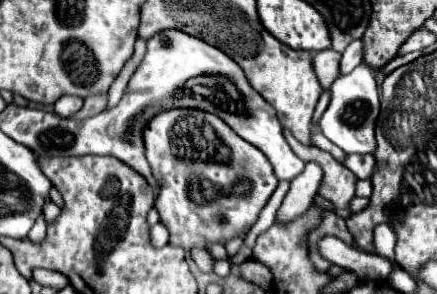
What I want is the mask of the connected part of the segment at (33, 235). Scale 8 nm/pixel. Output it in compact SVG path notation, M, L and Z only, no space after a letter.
M43 215L37 219L37 223L33 225L33 229L29 231L29 239L33 241L33 243L43 243L45 241L45 229L47 229L47 223L45 223L45 219L43 219Z

